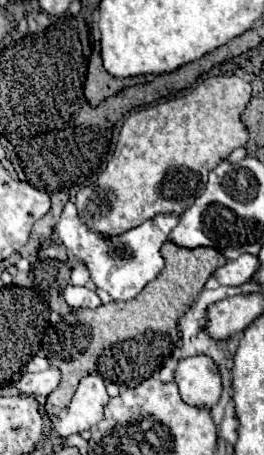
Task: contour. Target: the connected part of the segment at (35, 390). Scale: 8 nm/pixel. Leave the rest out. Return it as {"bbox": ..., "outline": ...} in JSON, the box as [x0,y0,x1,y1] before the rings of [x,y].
{"bbox":[17,368,59,398],"outline":[[[49,368],[45,372],[37,372],[37,374],[23,374],[21,380],[17,382],[17,388],[25,394],[31,396],[39,396],[39,398],[47,398],[59,384],[59,372],[57,368]]]}

